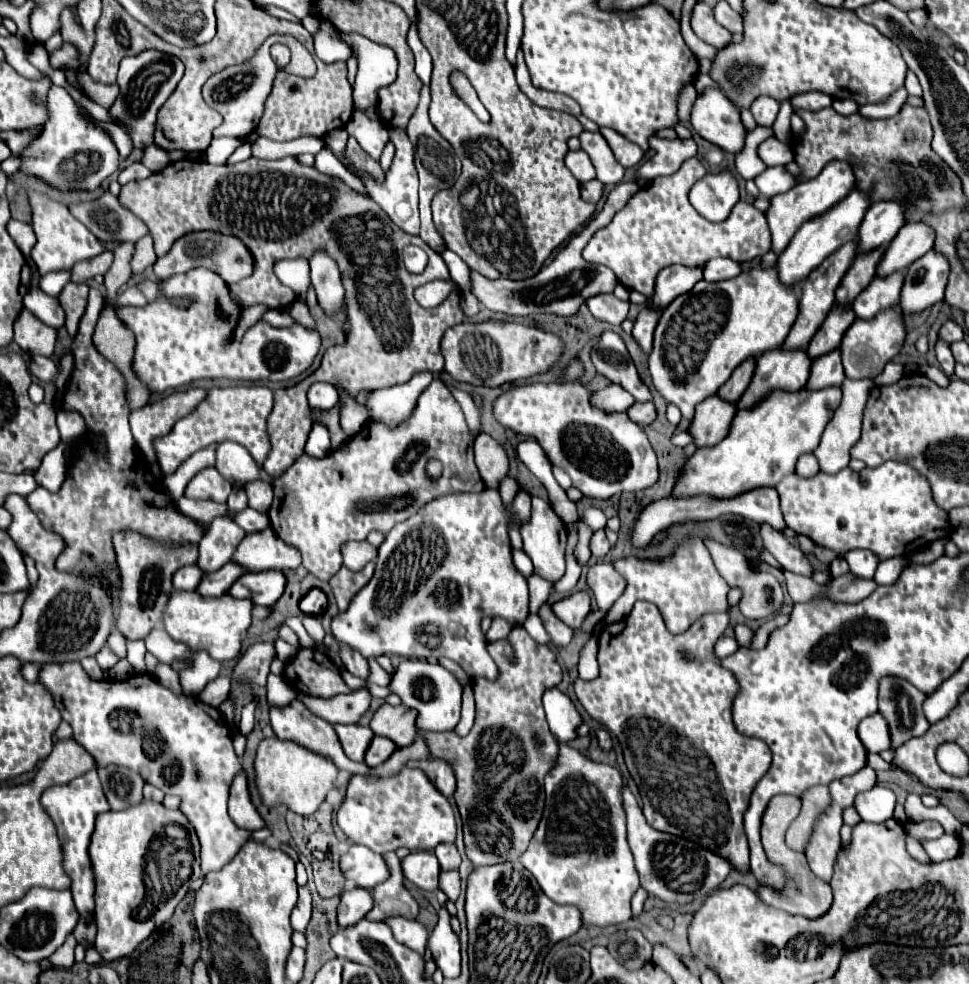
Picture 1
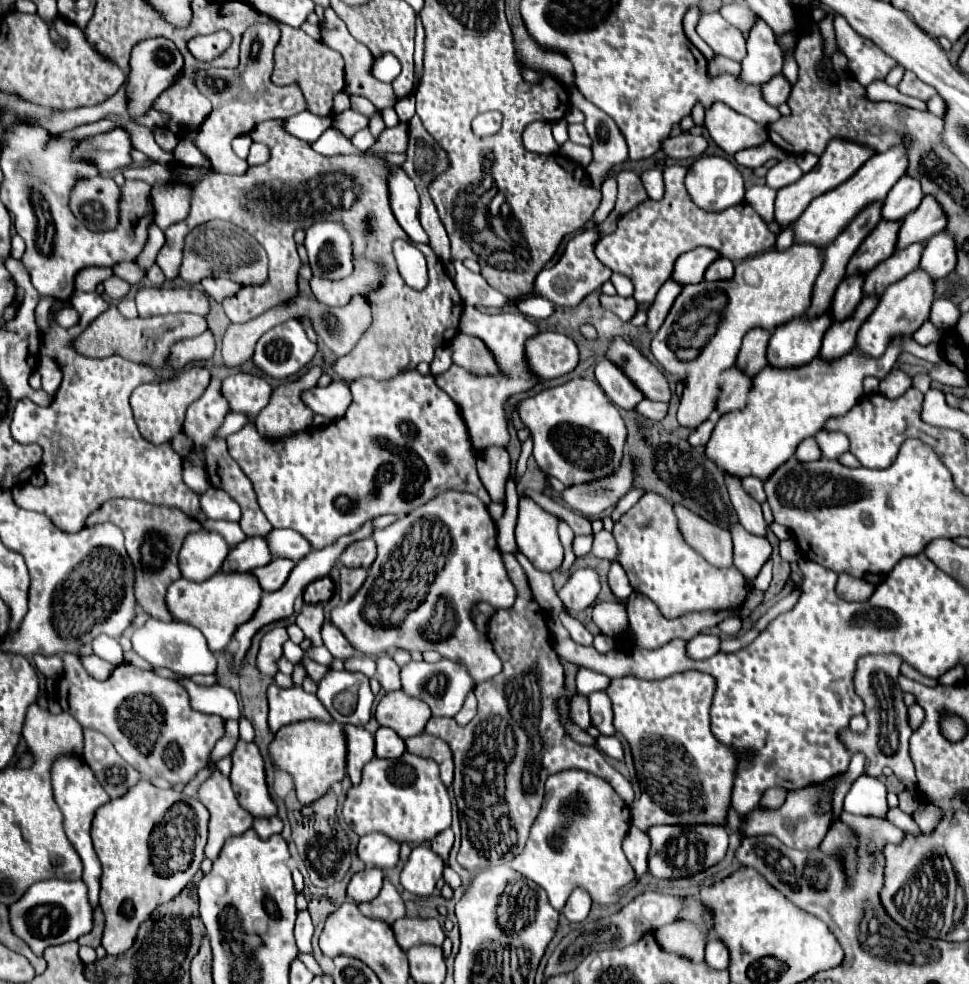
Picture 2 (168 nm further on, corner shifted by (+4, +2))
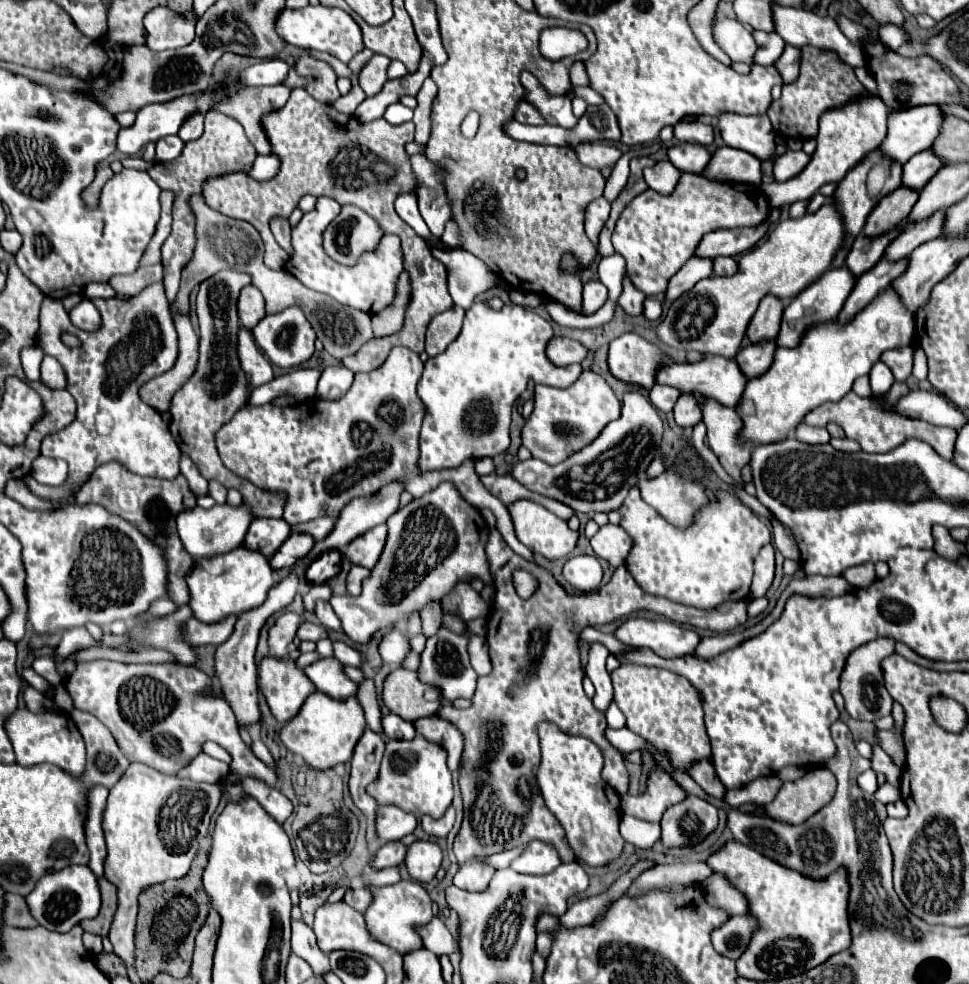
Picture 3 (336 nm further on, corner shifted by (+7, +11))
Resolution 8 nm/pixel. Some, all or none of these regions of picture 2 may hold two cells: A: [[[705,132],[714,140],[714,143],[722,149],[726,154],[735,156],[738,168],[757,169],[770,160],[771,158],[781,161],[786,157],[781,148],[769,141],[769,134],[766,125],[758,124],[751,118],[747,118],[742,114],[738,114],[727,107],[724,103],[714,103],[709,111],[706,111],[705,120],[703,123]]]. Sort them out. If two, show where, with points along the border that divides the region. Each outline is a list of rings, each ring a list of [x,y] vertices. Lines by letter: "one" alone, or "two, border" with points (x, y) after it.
A: two, border (768, 141), (760, 146), (746, 147), (734, 155)

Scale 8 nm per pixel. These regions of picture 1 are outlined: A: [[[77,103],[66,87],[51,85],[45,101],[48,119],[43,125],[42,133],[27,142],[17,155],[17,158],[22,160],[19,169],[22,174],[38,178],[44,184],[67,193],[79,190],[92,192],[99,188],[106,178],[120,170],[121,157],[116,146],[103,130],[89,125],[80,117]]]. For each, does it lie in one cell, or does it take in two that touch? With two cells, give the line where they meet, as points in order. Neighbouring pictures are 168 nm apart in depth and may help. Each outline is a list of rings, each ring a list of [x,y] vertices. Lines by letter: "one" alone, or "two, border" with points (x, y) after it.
A: one

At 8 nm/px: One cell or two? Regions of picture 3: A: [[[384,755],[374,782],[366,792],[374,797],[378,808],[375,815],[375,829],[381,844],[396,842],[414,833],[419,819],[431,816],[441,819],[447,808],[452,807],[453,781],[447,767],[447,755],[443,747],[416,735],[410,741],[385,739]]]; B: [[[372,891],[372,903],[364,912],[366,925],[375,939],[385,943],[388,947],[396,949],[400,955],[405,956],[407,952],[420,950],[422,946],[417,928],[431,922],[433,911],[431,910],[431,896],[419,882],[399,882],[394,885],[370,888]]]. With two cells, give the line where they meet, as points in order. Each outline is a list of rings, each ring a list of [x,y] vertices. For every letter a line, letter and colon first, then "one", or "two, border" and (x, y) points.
A: two, border (378, 807), (394, 805), (412, 813), (418, 819)
B: one

